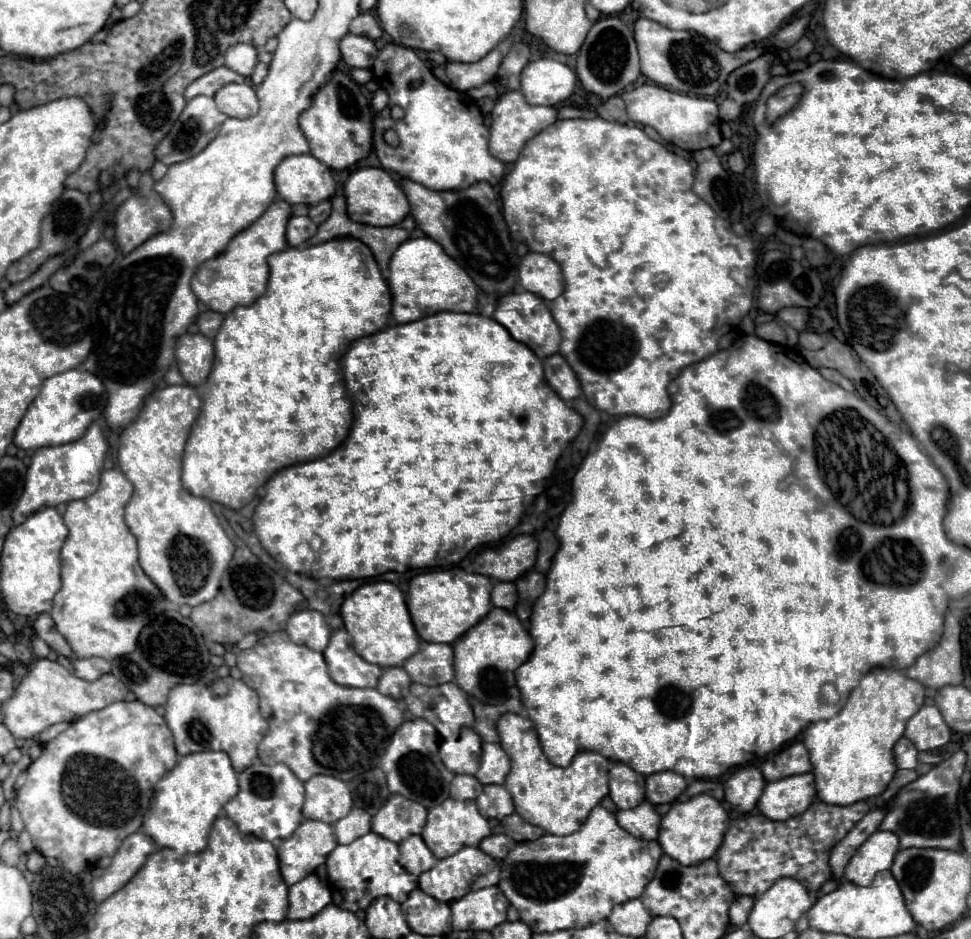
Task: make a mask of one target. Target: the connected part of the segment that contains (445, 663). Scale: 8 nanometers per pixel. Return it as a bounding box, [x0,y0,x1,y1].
[403,644,453,684]

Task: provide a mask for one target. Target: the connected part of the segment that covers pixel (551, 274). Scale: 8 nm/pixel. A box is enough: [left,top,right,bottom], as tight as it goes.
[519,252,563,300]

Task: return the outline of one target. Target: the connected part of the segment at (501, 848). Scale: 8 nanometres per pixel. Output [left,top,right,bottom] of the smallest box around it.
[479,834,515,860]

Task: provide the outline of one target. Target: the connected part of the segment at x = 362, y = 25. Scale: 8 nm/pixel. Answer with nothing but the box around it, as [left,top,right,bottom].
[351,14,383,40]

